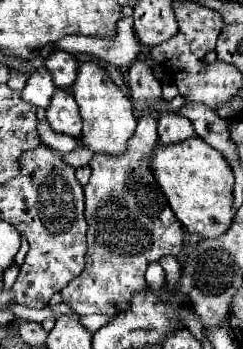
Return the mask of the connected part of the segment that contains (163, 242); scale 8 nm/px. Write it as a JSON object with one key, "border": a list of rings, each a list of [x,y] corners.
{"border":[[[150,115],[138,117],[138,127],[134,137],[130,139],[130,149],[122,157],[104,157],[94,155],[90,161],[90,181],[84,187],[86,195],[86,221],[88,221],[88,251],[86,251],[86,267],[84,271],[60,291],[62,303],[66,303],[78,315],[88,313],[102,313],[112,317],[114,313],[122,313],[126,305],[130,305],[130,297],[136,291],[146,287],[146,267],[152,261],[158,261],[164,255],[178,255],[182,249],[182,225],[174,217],[162,189],[158,187],[152,169],[150,169],[150,155],[154,145],[158,143],[156,121]]]}

